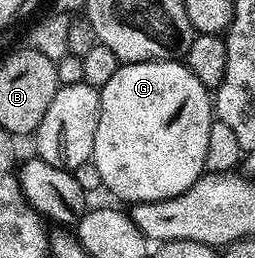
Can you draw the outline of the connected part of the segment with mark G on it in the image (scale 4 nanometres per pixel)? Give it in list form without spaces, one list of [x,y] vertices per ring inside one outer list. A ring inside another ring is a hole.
[[[184,61],[172,62],[126,62],[118,65],[115,76],[107,80],[107,84],[100,87],[101,111],[99,112],[99,128],[95,128],[95,144],[93,145],[92,161],[95,168],[99,168],[101,185],[110,190],[117,198],[126,198],[126,203],[158,202],[171,196],[179,196],[191,184],[195,184],[202,174],[206,173],[205,161],[207,160],[208,140],[211,137],[211,126],[215,121],[215,102],[211,91],[203,84],[199,84],[199,76],[195,76],[185,65]]]

